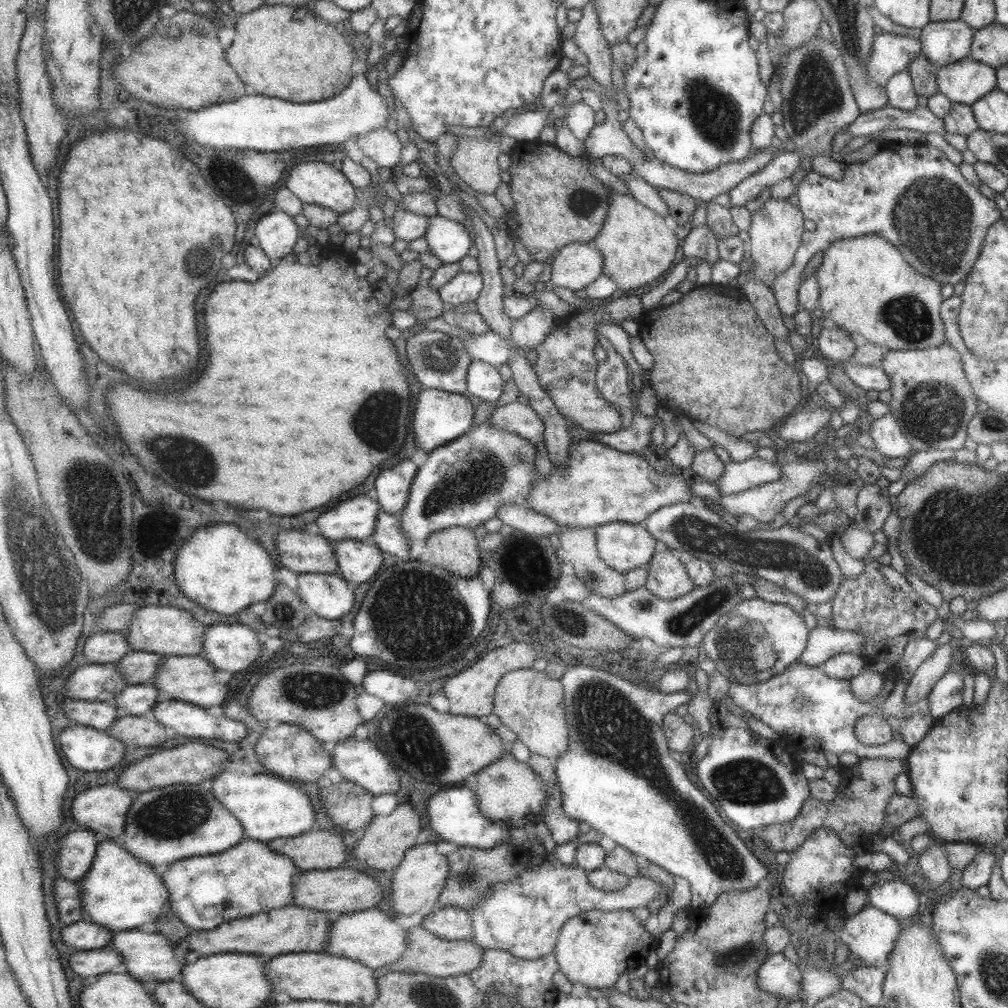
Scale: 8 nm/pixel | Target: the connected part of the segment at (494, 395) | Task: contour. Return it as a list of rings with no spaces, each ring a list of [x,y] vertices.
[[[480,360],[469,363],[465,383],[467,383],[466,394],[487,402],[496,402],[501,394],[502,386],[505,385],[497,373],[497,367]]]

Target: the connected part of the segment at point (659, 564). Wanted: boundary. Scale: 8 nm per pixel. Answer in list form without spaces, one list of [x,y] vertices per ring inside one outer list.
[[[660,547],[654,553],[647,570],[644,587],[661,600],[679,598],[695,588],[681,561],[673,557],[668,548]]]

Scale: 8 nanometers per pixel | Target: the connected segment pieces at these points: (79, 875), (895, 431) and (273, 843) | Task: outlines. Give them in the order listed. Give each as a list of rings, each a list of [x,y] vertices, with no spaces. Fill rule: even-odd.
[[[77,829],[58,840],[57,874],[79,882],[91,870],[102,839],[92,830]]]
[[[891,414],[874,419],[868,434],[873,439],[874,451],[886,458],[903,458],[911,454],[912,448],[908,438],[903,435]]]
[[[311,828],[296,837],[279,837],[264,843],[277,854],[290,858],[299,872],[339,868],[348,859],[341,836],[325,829]]]

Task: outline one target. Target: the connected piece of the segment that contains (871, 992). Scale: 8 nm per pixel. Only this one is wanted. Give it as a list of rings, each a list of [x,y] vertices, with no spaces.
[[[888,959],[879,968],[860,966],[848,972],[842,979],[840,988],[851,991],[867,1004],[867,1007],[880,1007],[883,979],[888,969]]]

